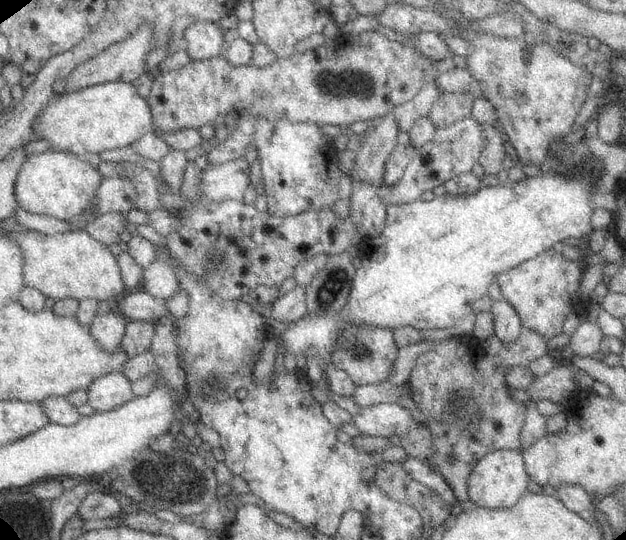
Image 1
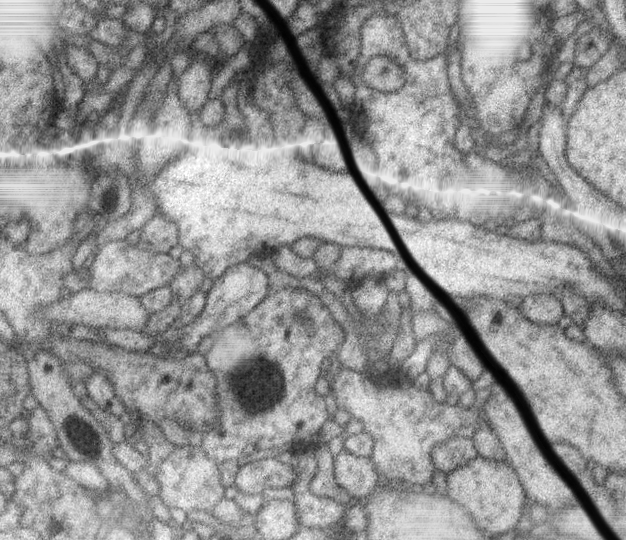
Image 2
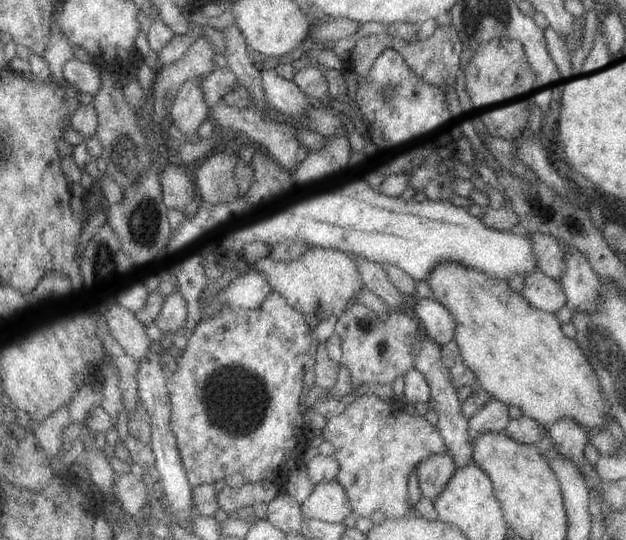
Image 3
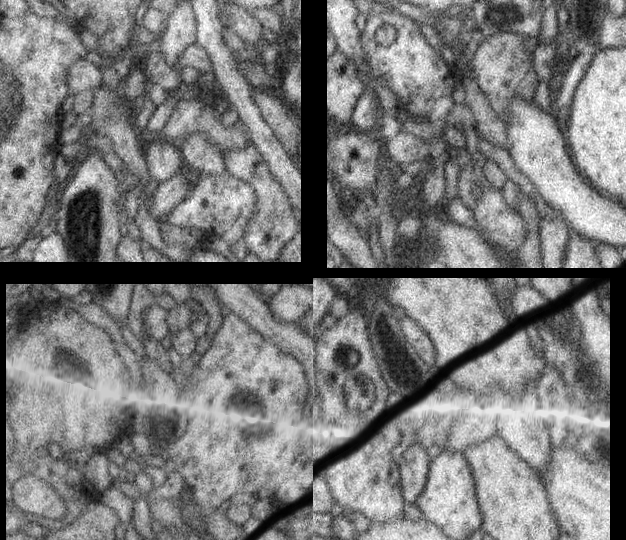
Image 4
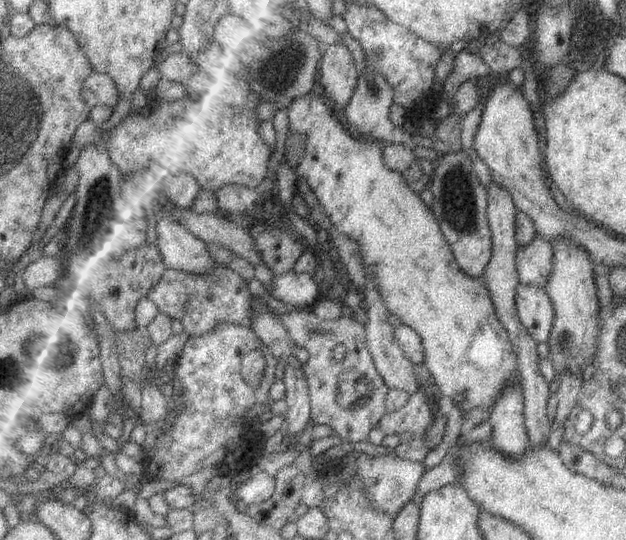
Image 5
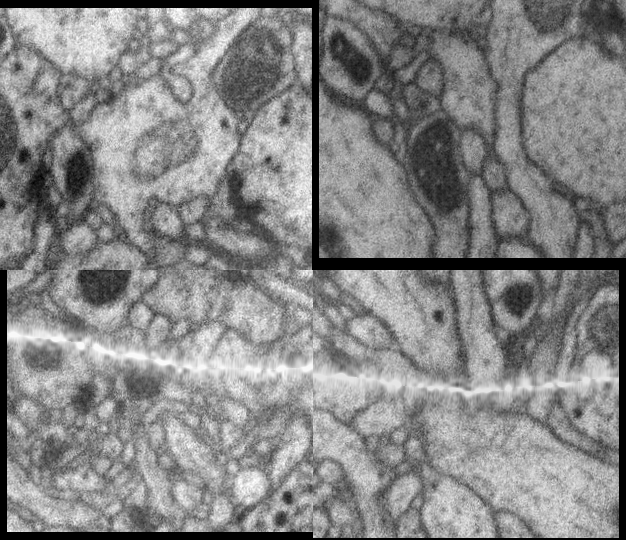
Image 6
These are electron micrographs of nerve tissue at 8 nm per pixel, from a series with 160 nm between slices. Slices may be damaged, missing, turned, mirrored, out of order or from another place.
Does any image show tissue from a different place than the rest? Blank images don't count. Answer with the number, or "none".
none

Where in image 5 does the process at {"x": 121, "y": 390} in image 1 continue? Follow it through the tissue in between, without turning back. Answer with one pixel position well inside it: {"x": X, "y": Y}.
{"x": 533, "y": 309}

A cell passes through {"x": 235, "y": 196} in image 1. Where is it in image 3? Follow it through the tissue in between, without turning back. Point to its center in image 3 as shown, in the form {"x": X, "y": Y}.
{"x": 379, "y": 444}

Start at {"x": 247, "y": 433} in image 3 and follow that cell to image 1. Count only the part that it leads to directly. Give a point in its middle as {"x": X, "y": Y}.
{"x": 298, "y": 165}

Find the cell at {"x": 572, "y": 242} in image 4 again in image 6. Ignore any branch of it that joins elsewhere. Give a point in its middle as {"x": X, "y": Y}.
{"x": 510, "y": 219}

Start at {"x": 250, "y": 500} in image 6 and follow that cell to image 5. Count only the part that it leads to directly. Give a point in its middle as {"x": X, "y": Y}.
{"x": 255, "y": 491}

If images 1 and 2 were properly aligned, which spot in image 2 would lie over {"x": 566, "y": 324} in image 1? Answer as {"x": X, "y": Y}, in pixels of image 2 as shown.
{"x": 154, "y": 61}

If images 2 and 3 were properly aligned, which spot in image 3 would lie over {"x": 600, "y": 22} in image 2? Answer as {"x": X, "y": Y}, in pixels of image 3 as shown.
{"x": 608, "y": 35}

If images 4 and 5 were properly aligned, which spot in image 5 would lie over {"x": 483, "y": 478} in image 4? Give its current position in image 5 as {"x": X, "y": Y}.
{"x": 477, "y": 511}

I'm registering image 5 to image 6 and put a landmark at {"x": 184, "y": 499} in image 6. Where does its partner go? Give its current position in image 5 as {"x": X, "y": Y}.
{"x": 172, "y": 499}

